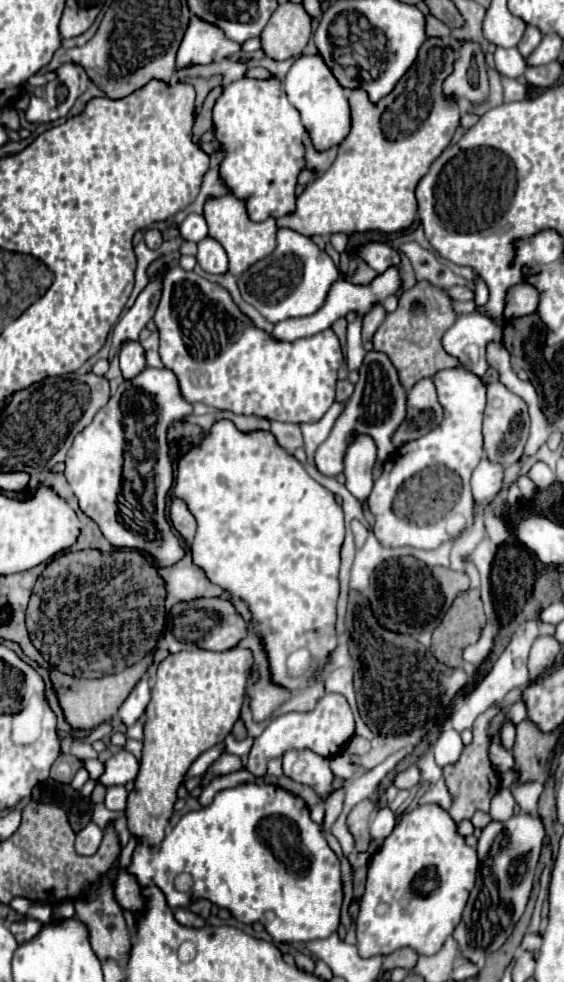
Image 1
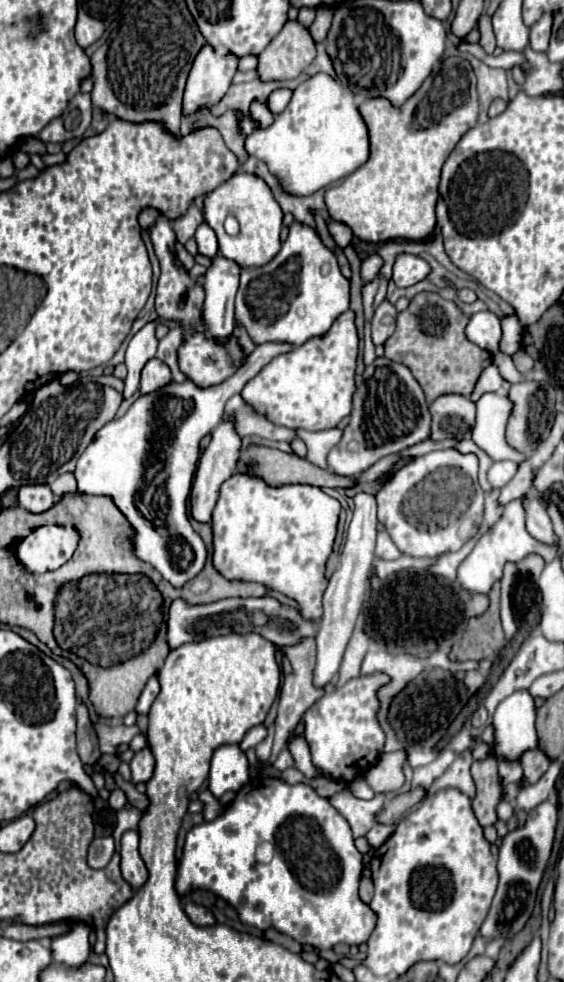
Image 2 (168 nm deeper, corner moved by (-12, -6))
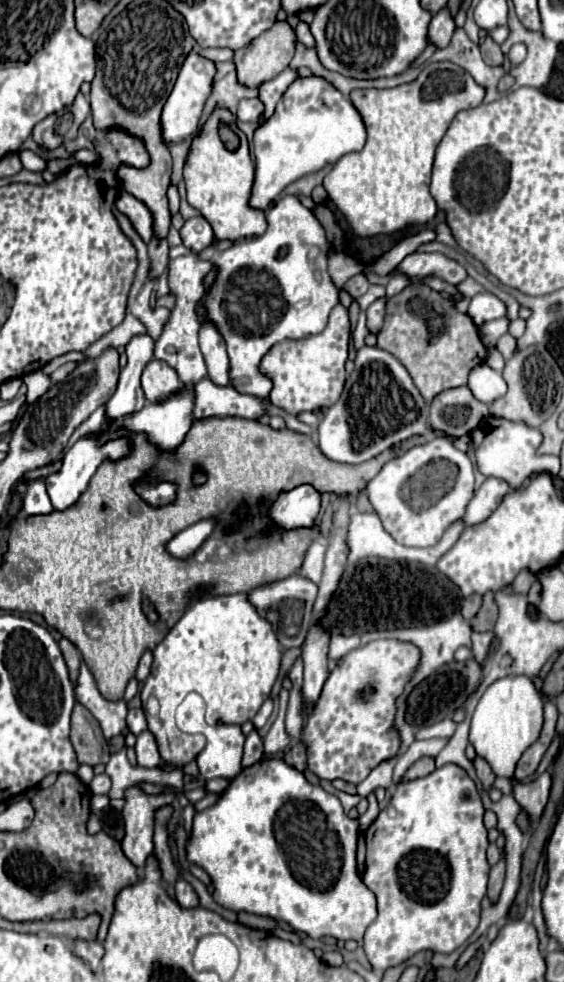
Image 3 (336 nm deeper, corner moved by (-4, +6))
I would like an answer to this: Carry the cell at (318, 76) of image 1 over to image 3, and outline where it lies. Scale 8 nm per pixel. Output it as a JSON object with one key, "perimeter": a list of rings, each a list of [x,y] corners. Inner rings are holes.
{"perimeter":[[[310,75],[310,77],[296,79],[288,87],[288,91],[282,95],[282,99],[276,105],[274,115],[270,119],[266,119],[262,125],[258,125],[258,129],[254,131],[252,143],[254,143],[254,157],[256,157],[256,179],[254,179],[254,187],[252,187],[250,205],[266,211],[268,203],[272,199],[276,199],[284,191],[286,185],[290,185],[310,173],[316,173],[316,171],[324,169],[326,165],[334,165],[338,159],[342,159],[348,153],[360,151],[366,143],[366,129],[364,129],[360,113],[356,111],[356,107],[352,105],[352,101],[348,97],[344,97],[324,77]]]}

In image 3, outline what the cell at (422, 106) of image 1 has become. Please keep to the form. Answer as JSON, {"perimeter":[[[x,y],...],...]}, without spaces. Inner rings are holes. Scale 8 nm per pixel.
{"perimeter":[[[438,61],[426,65],[418,79],[414,79],[412,83],[404,83],[392,89],[356,89],[350,93],[350,99],[364,119],[368,141],[362,151],[344,155],[324,177],[328,199],[344,213],[348,223],[354,227],[354,233],[360,237],[390,235],[410,225],[428,223],[438,211],[428,191],[434,151],[454,115],[462,109],[472,109],[482,103],[484,89],[460,65],[454,65],[452,61]]]}

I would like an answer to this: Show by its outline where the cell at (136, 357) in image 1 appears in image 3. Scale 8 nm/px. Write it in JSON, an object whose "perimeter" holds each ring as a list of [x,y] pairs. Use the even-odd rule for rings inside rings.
{"perimeter":[[[150,359],[142,371],[142,389],[148,401],[162,401],[170,393],[180,391],[182,381],[178,381],[178,375],[166,365],[166,361]]]}

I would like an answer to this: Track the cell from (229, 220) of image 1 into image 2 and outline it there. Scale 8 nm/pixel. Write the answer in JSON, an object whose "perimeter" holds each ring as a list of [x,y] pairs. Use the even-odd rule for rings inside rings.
{"perimeter":[[[234,173],[230,179],[226,179],[222,185],[218,185],[204,197],[204,221],[216,233],[220,253],[226,259],[236,261],[238,265],[266,265],[266,261],[270,261],[278,253],[278,249],[282,247],[282,217],[284,213],[276,203],[270,187],[254,173]],[[228,215],[238,219],[240,231],[236,235],[228,235],[224,231],[224,219]]]}

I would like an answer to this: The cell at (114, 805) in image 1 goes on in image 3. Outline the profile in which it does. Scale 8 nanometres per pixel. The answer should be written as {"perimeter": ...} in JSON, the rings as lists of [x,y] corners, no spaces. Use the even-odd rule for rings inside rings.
{"perimeter":[[[102,773],[102,775],[96,775],[94,777],[94,781],[90,783],[90,791],[94,793],[94,795],[108,795],[108,791],[110,791],[110,777],[106,775],[106,773]]]}

